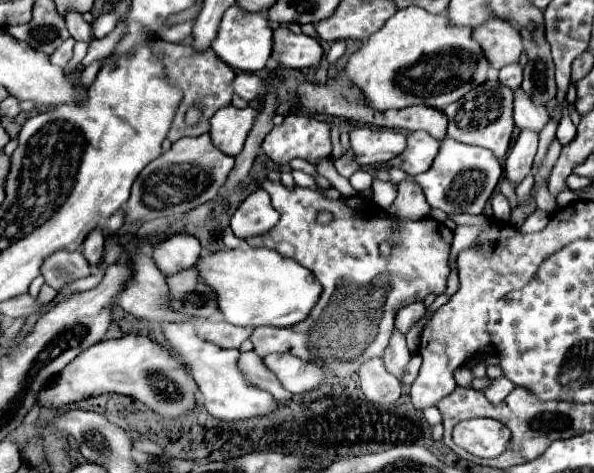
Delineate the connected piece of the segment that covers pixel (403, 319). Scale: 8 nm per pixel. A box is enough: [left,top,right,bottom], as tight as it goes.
[396,301,426,333]

